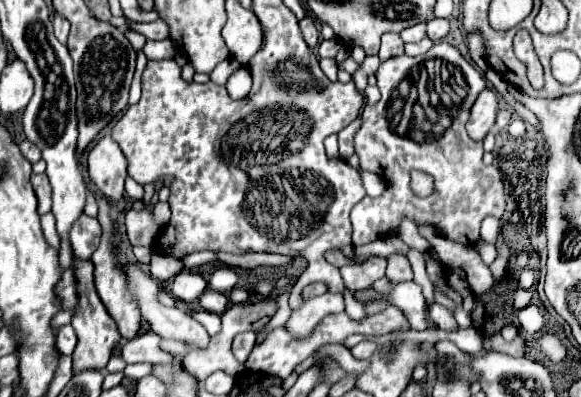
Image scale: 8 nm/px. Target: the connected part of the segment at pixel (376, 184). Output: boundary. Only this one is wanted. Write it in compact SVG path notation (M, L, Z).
M363 172L361 176L363 176L363 184L365 184L369 196L375 198L375 196L379 196L379 194L383 192L385 181L380 176L377 174L371 174L371 172Z

